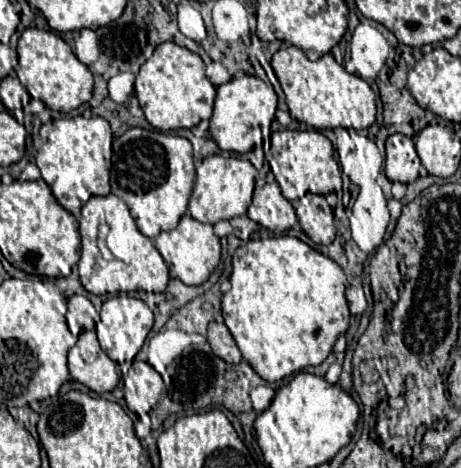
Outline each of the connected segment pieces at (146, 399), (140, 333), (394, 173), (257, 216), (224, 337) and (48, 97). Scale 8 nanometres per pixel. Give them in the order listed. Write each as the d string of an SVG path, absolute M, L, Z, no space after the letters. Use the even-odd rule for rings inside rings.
M134 360L134 364L130 366L128 374L122 380L124 380L124 400L128 408L138 416L148 414L156 406L160 394L163 394L165 389L160 374L152 372L152 368L148 368L146 362L138 360Z
M121 292L118 296L114 296L114 298L108 298L102 304L100 318L102 318L104 325L102 322L98 322L95 330L102 350L110 359L118 362L120 366L126 364L126 362L130 364L134 360L134 356L140 352L140 348L142 348L148 332L152 330L154 323L153 312L150 312L150 308L142 300L138 300L138 298L128 293Z
M392 134L386 140L386 176L392 182L410 184L418 178L420 158L414 140L404 134Z
M276 182L264 184L254 190L248 216L274 234L284 234L298 222L292 204L282 196L280 186Z
M212 322L208 326L208 344L210 344L212 352L216 352L216 356L220 356L228 364L238 364L242 360L242 354L238 350L230 330L226 328L226 324Z
M26 28L18 40L18 62L26 76L24 86L28 94L36 100L42 100L50 110L70 112L92 98L92 72L74 56L70 46L50 30Z

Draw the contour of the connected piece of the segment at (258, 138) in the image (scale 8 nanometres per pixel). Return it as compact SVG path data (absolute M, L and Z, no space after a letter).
M248 74L234 76L228 84L218 86L214 114L210 118L210 134L222 150L244 155L258 171L261 171L266 162L265 154L270 149L271 124L277 108L278 97L272 84Z

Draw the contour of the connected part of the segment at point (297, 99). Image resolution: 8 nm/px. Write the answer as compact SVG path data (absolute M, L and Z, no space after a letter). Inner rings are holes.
M284 46L272 56L272 68L286 94L286 104L292 118L306 122L316 130L334 128L368 128L376 118L376 96L372 88L354 74L348 74L332 54L324 54L320 60L312 62L296 46Z

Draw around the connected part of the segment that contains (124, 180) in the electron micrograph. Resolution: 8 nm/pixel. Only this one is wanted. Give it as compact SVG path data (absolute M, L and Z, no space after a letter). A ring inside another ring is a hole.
M130 128L112 142L112 194L128 204L138 230L150 240L154 240L160 232L178 226L188 208L194 176L192 144L186 138L144 128Z

